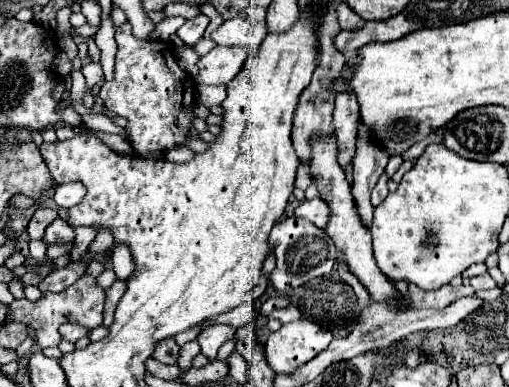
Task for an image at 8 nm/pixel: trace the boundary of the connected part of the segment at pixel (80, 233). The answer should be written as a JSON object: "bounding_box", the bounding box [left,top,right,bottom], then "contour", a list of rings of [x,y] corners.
{"bounding_box":[71,225,95,259],"contour":[[[95,225],[87,227],[71,227],[75,233],[75,249],[71,251],[71,259],[81,259],[81,255],[87,251],[89,243],[95,239]]]}

